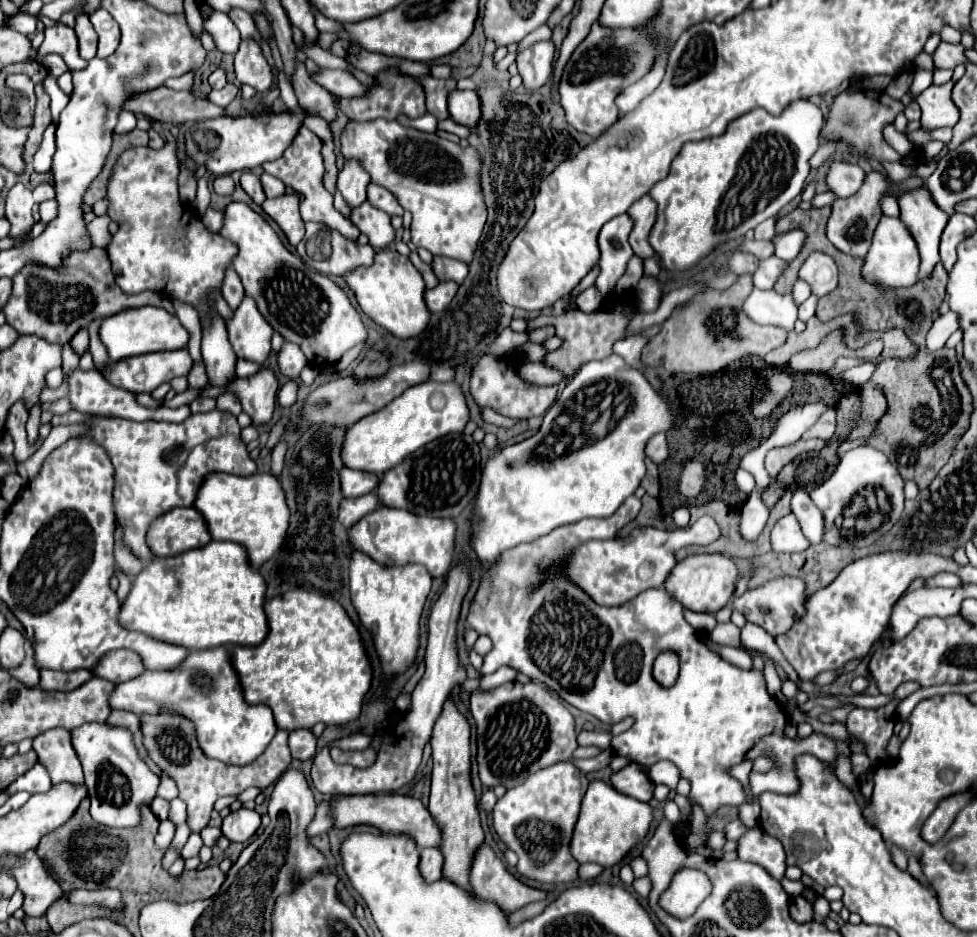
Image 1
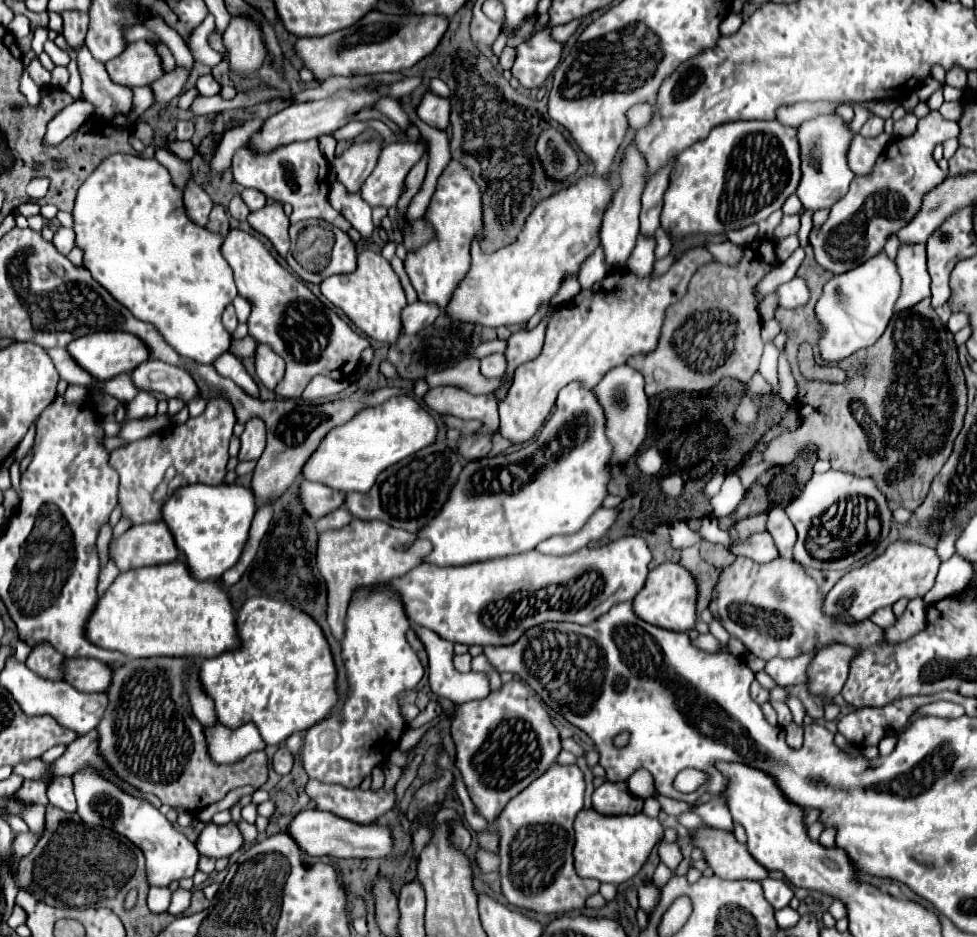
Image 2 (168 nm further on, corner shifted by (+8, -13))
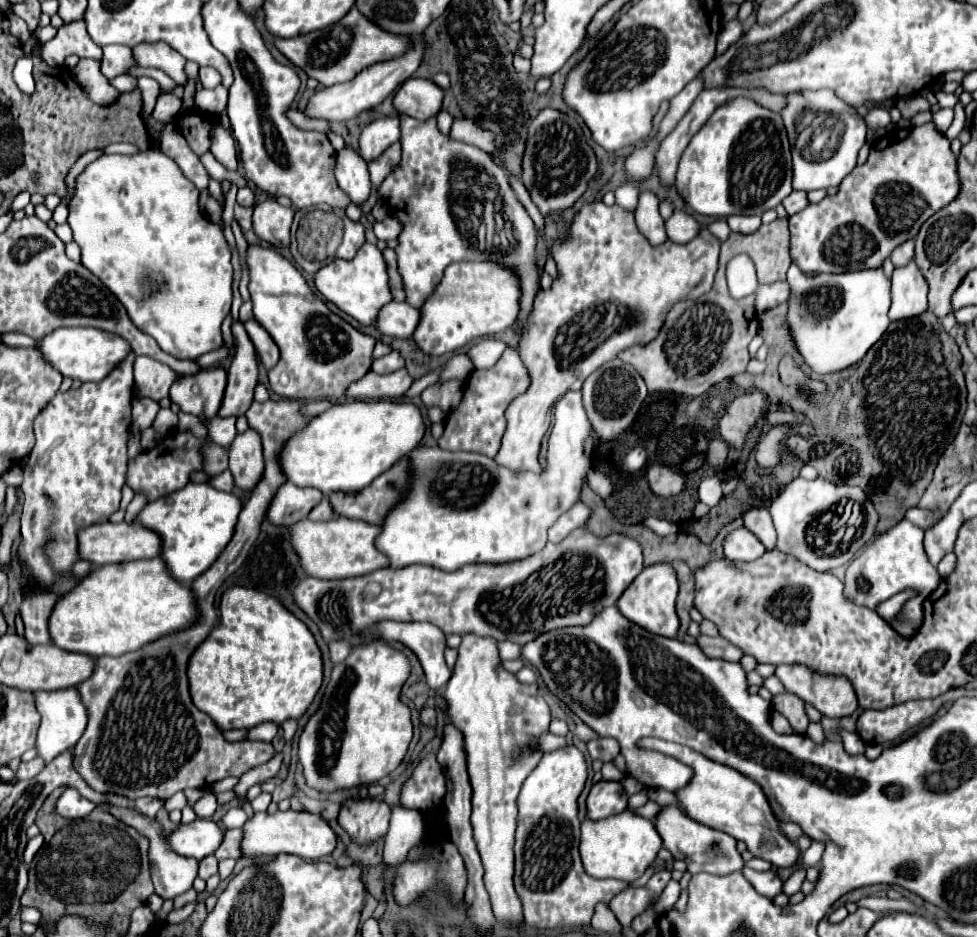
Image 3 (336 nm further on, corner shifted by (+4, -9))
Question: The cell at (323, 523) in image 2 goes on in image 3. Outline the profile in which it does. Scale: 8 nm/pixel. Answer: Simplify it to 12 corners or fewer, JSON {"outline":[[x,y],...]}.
{"outline":[[322,499],[316,509],[310,511],[310,521],[334,519],[332,505]]}

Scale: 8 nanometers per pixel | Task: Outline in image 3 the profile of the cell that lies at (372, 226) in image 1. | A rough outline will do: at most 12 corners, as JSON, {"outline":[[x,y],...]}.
{"outline":[[350,147],[338,151],[334,173],[354,205],[372,193],[368,165]]}

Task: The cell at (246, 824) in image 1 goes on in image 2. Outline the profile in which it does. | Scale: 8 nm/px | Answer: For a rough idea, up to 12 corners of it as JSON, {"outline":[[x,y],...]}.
{"outline":[[234,821],[208,823],[194,845],[214,859],[230,857],[242,847]]}

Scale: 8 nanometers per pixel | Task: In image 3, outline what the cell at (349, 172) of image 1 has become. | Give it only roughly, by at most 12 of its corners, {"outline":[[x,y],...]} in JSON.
{"outline":[[396,115],[362,129],[358,153],[370,163],[398,139]]}

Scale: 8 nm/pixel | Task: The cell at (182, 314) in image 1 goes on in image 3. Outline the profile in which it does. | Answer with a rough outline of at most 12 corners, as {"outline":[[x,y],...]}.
{"outline":[[212,417],[210,443],[228,453],[236,439],[236,417]]}

